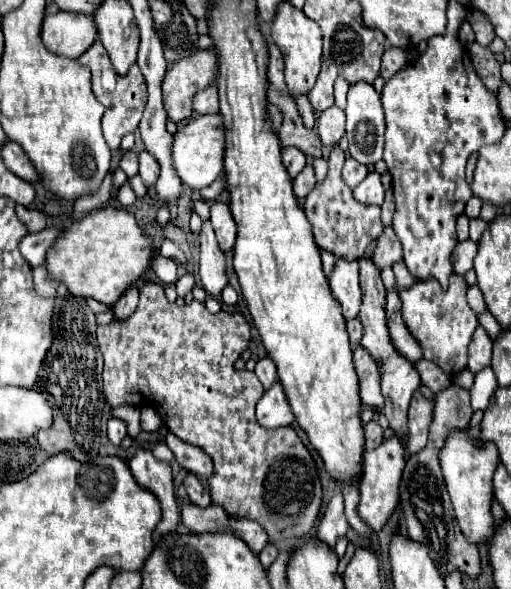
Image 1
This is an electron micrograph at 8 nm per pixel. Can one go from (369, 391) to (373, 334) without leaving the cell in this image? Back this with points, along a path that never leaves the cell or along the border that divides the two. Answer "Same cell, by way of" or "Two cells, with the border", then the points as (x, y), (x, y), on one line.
Two cells, with the border (360, 345), (367, 349), (367, 352), (377, 363), (380, 372), (380, 389), (384, 398), (382, 409)

